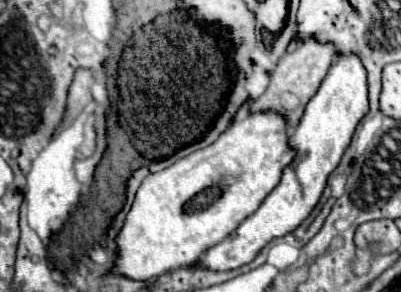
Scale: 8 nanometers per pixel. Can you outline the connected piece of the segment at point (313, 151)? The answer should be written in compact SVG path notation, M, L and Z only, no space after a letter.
M339 55L337 63L331 65L329 73L321 81L319 91L307 103L301 123L289 135L295 159L283 169L279 185L265 197L255 213L251 213L231 235L227 235L227 239L215 247L209 247L199 257L199 265L211 271L237 269L251 263L269 241L295 231L317 205L329 175L337 169L345 149L351 143L357 123L367 111L367 71L355 55Z

